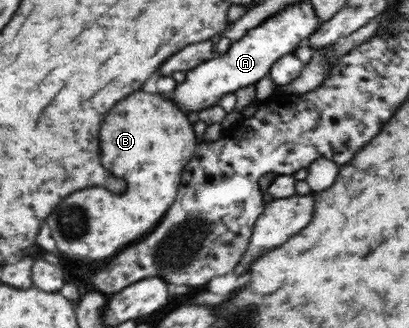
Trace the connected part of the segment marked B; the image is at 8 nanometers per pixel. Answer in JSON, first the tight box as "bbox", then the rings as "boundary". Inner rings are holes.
{"bbox":[46,92,200,262],"boundary":[[[134,92],[132,96],[124,98],[124,102],[118,102],[116,108],[108,112],[100,128],[100,152],[102,152],[100,158],[106,170],[126,180],[128,188],[124,194],[112,194],[110,190],[100,186],[70,194],[66,200],[60,202],[60,206],[46,220],[50,224],[48,230],[52,230],[49,244],[56,240],[60,252],[93,262],[114,257],[134,242],[144,239],[174,202],[182,170],[186,162],[194,156],[199,143],[200,139],[196,136],[186,113],[180,110],[172,99],[167,100],[160,94]]]}

